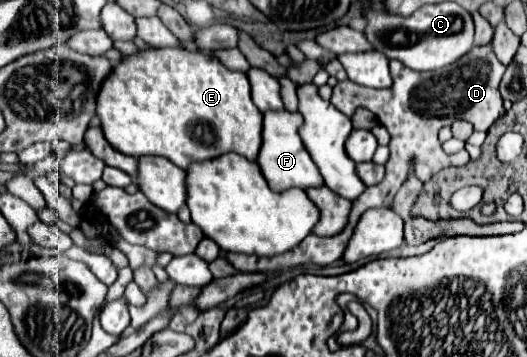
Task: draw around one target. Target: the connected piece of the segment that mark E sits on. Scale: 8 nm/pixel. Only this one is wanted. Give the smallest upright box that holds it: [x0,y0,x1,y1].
[97,48,263,170]

